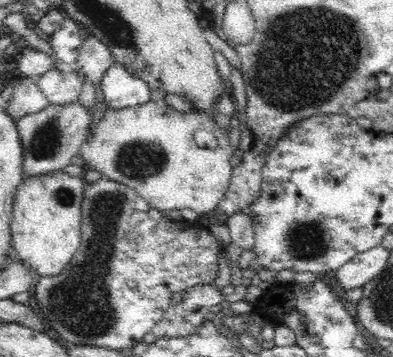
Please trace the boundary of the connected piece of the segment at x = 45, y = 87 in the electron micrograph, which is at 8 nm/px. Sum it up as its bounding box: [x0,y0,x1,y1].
[32,65,83,106]

